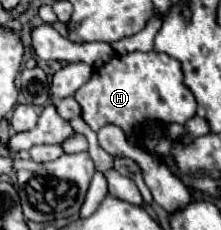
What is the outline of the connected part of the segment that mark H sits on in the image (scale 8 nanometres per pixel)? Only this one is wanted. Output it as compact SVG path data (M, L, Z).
M141 53L115 55L101 69L95 69L93 77L75 93L75 101L81 105L81 117L93 131L99 131L107 123L123 127L127 135L145 137L149 123L185 123L195 115L197 103L191 91L183 85L181 63L167 53Z

